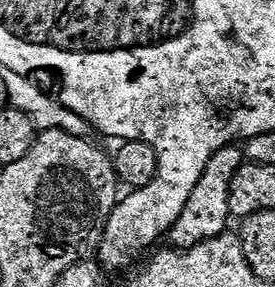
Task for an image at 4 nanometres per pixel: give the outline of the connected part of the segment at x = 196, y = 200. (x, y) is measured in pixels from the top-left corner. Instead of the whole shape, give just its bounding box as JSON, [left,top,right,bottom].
[166,144,246,250]

